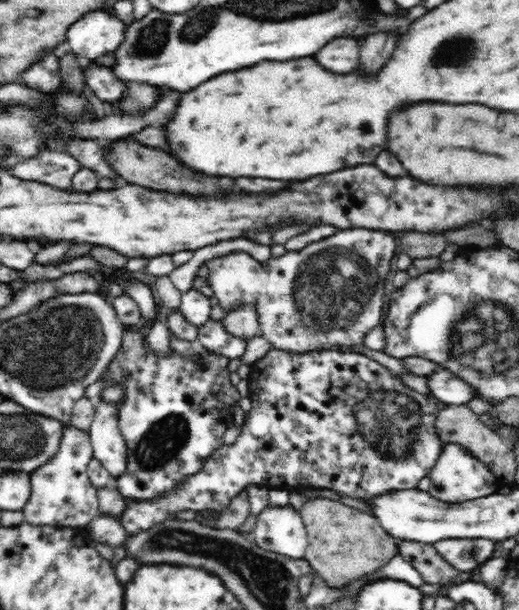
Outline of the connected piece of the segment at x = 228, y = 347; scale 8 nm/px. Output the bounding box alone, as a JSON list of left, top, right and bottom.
[197,319,250,359]

